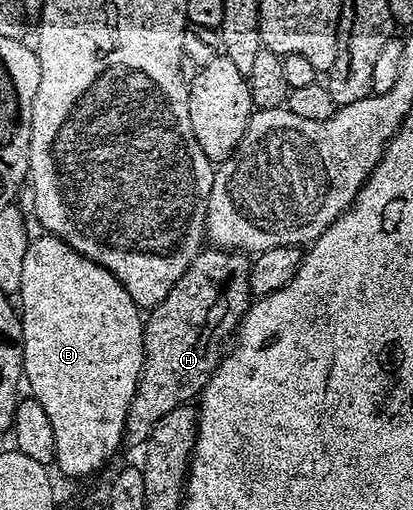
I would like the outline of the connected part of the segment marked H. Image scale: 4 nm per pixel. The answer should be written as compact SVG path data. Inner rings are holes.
M212 246L204 247L170 290L165 300L152 307L143 328L143 377L129 404L127 423L123 429L123 441L128 447L130 445L136 448L142 447L153 432L153 428L157 428L157 420L161 420L161 416L173 412L173 408L188 405L203 393L208 380L215 375L215 370L219 366L221 357L219 345L228 337L224 330L206 330L205 325L217 318L219 308L229 306L227 304L229 294L231 294L231 304L243 302L243 292L245 288L249 288L249 270L250 259L244 253Z

